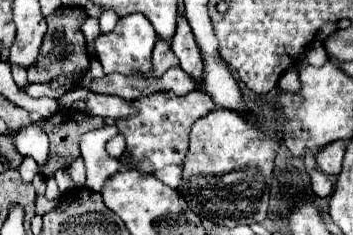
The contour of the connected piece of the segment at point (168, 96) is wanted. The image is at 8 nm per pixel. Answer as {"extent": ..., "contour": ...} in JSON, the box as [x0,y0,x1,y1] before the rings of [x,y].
{"extent":[116,91,214,175],"contour":[[[156,91],[148,97],[134,99],[132,105],[138,113],[118,119],[116,127],[126,139],[126,155],[134,159],[136,169],[144,175],[152,175],[166,165],[180,165],[188,151],[188,133],[192,123],[214,111],[214,101],[206,93],[176,95],[172,91]]]}

